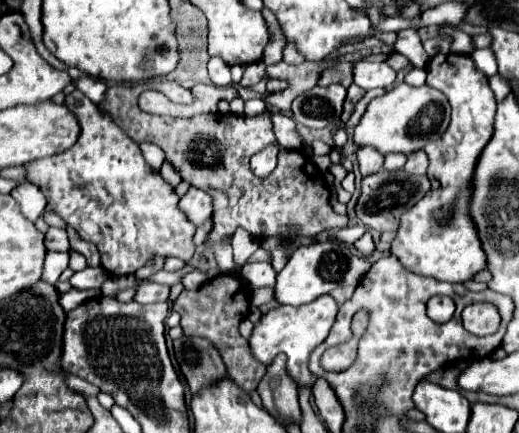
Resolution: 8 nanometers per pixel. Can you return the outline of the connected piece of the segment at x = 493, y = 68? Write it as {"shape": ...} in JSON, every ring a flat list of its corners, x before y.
{"shape":[[477,49,471,53,471,59,475,63,475,69,481,71,485,77,493,77,497,73,497,63,495,55,491,49]]}

